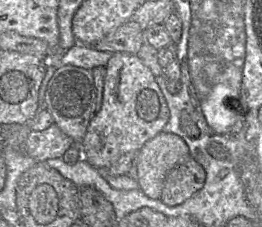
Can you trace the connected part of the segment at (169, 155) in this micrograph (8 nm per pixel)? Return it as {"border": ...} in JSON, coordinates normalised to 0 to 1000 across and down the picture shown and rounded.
{"border":[[[611,581],[527,665],[523,802],[576,877],[611,877],[641,762],[721,700],[721,652],[672,590]]]}

